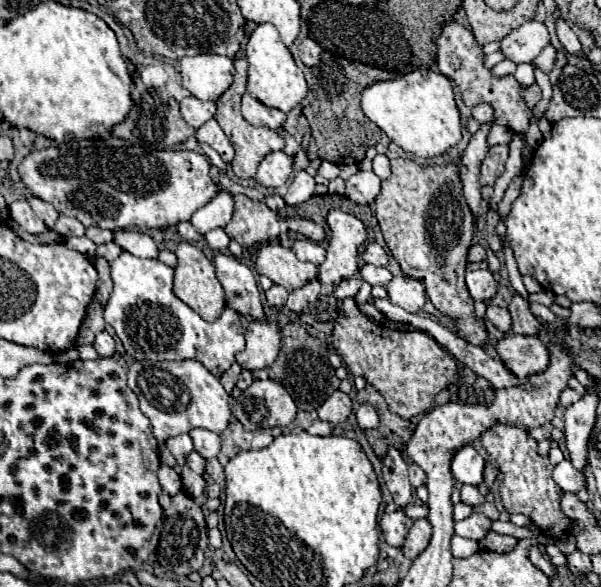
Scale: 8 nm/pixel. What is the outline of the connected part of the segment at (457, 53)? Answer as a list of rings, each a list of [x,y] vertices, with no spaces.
[[[458,21],[446,23],[442,27],[442,33],[436,39],[436,47],[438,47],[438,57],[436,57],[438,71],[444,73],[450,81],[454,81],[458,85],[464,105],[474,107],[478,103],[490,103],[494,107],[494,121],[498,125],[504,125],[518,135],[528,133],[528,121],[530,121],[532,111],[526,107],[526,103],[522,99],[522,95],[524,95],[522,87],[518,85],[518,81],[514,77],[494,77],[492,75],[490,67],[486,67],[482,63],[484,51],[468,27],[464,27]]]

